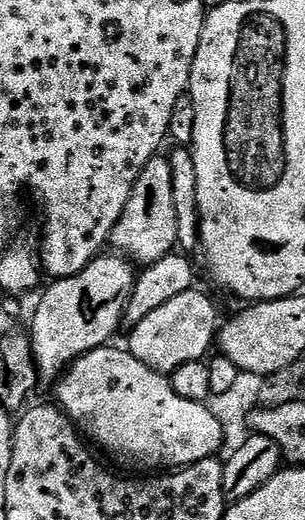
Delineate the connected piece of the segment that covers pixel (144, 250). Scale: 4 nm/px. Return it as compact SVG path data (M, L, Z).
M155 155L141 170L133 194L129 194L129 202L125 202L125 210L111 232L109 244L118 255L139 266L157 262L176 251L177 214L173 210L171 161L166 155Z

